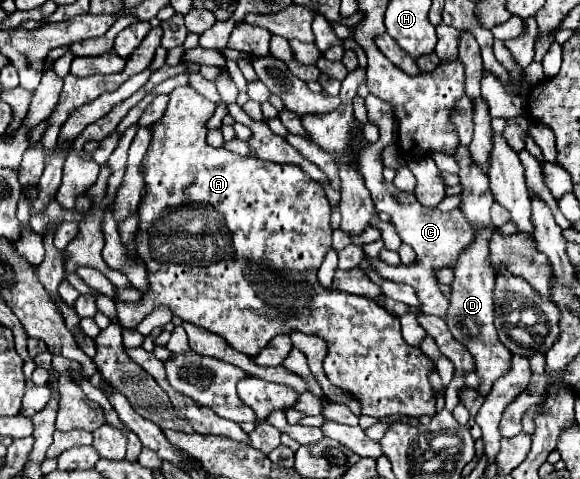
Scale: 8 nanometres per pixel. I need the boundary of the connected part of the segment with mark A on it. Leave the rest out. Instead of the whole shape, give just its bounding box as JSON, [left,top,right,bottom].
[116,86,436,420]

